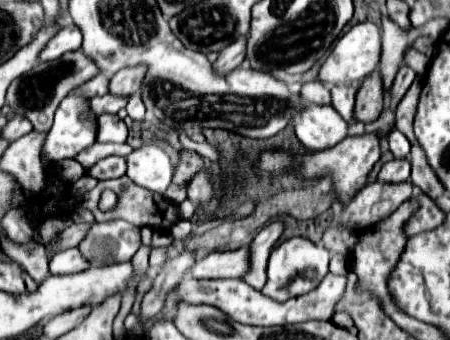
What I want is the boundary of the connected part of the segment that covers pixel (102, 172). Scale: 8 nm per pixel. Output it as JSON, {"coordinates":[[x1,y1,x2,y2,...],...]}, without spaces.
{"coordinates":[[107,156,103,160,99,160,91,170,89,174,97,180,107,180,107,178,119,178,123,176,127,170,127,162,123,156]]}

